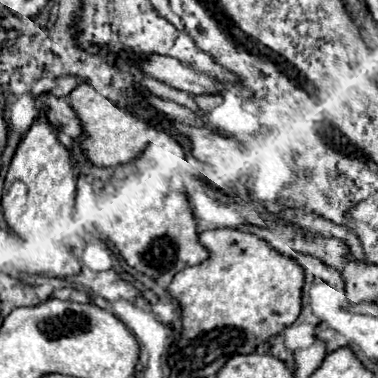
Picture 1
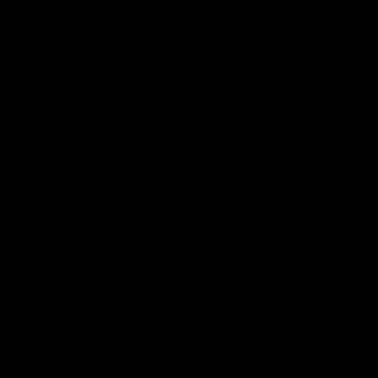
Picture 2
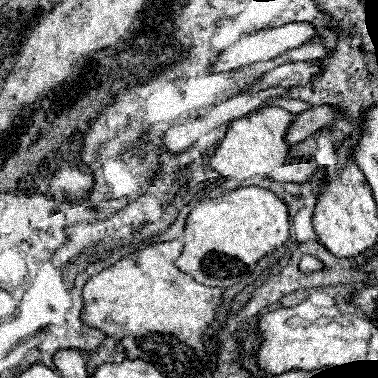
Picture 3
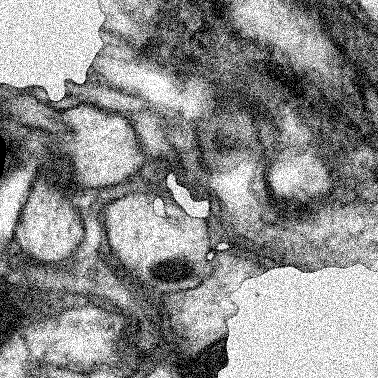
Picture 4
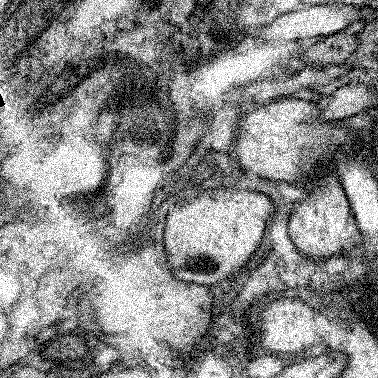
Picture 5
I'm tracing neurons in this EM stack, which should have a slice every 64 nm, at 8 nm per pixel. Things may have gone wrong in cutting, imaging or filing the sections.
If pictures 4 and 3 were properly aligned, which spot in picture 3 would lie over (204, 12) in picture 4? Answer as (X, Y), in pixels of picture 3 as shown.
(155, 15)

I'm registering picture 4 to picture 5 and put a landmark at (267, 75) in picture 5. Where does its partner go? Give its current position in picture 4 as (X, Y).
(105, 83)

